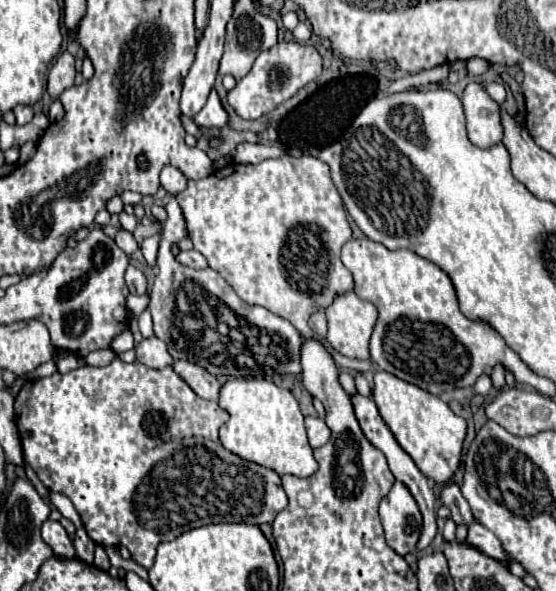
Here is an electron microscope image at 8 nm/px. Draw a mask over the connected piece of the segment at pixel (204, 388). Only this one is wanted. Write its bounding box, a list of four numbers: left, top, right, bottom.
[172,361,220,399]

